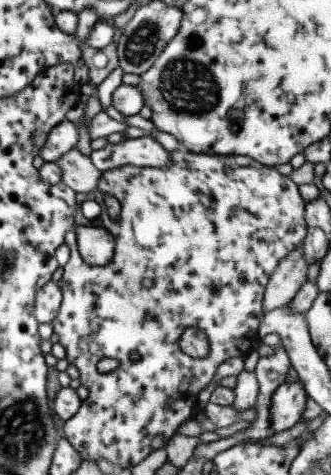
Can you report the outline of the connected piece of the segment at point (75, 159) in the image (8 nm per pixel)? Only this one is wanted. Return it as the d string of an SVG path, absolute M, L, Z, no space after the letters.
M76 148L61 156L56 165L61 170L60 183L70 187L75 193L90 193L97 189L101 172Z

